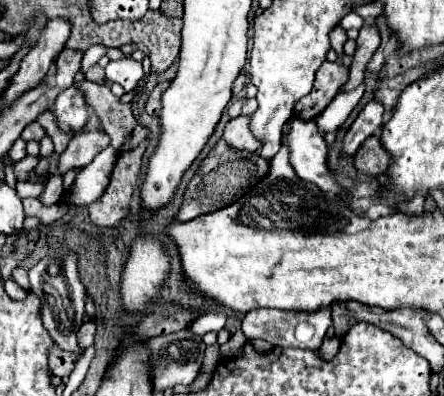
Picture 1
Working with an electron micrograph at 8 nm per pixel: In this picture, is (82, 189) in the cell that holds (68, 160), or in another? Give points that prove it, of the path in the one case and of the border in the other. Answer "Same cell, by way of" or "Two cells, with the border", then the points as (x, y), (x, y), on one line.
Two cells, with the border (80, 170), (83, 167), (89, 165), (89, 163), (91, 163), (91, 161), (93, 161), (93, 159), (101, 151), (104, 151), (107, 147), (110, 146)

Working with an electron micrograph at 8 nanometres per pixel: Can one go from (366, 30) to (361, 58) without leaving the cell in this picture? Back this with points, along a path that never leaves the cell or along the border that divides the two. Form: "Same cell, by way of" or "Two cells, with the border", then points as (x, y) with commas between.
Same cell, by way of (371, 44)

